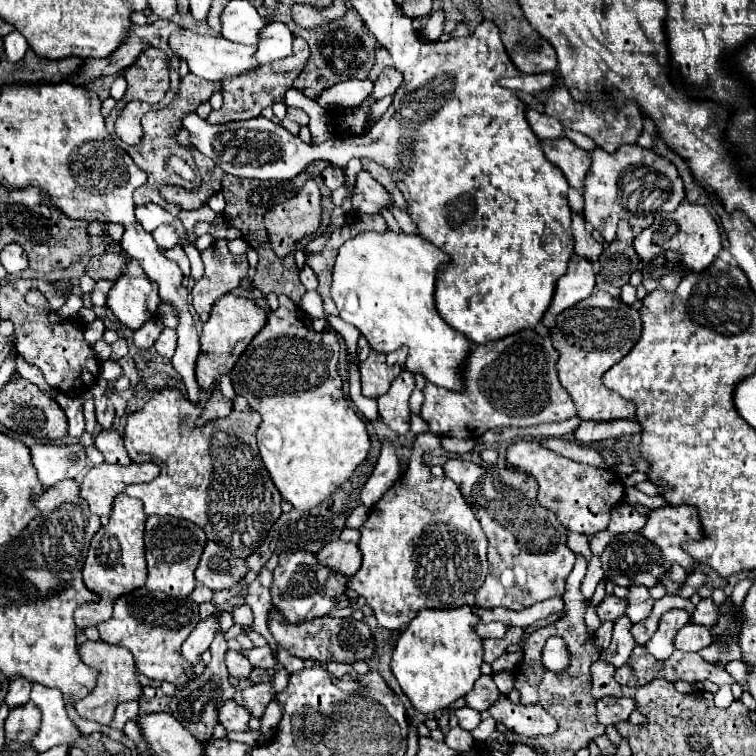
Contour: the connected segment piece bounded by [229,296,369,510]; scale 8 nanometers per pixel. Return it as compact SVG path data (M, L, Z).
M279 296L279 308L275 312L271 312L267 316L267 322L265 322L265 328L261 328L261 332L251 340L249 348L239 356L237 364L233 366L233 372L229 372L231 376L231 382L233 382L233 388L239 396L245 396L249 406L253 410L257 410L261 414L261 426L257 430L257 446L259 446L259 454L263 458L263 464L273 480L273 484L277 486L277 490L281 492L283 500L291 502L295 508L299 510L309 510L313 506L317 506L319 502L323 502L325 498L331 496L331 492L343 484L351 474L353 470L367 458L367 452L369 452L369 436L367 436L367 428L363 424L363 420L359 418L359 414L349 406L349 402L343 398L343 390L341 390L341 376L337 374L337 362L339 362L339 338L333 330L329 332L315 332L313 326L311 326L311 318L287 296Z

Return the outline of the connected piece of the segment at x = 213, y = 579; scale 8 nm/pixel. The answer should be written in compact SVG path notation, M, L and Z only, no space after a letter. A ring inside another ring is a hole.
M207 542L199 566L195 570L197 582L211 590L223 590L237 586L247 574L247 562L231 554L231 550Z

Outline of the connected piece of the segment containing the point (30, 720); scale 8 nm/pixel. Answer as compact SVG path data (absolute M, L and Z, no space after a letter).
M27 702L21 708L11 708L7 720L5 720L5 738L9 742L31 742L33 736L39 732L41 724L41 712L35 704Z

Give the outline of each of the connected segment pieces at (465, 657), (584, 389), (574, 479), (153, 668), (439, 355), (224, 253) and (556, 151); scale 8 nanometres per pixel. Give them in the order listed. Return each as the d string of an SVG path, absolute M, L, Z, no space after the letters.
M461 606L453 610L421 610L415 616L415 620L401 632L393 652L391 672L417 712L435 714L451 706L459 698L463 698L473 688L475 680L481 676L481 664L483 664L481 638L471 628L471 624L477 624L477 622L479 618L471 612L469 606Z
M597 292L587 300L581 300L579 304L561 312L557 316L555 328L549 330L549 336L559 352L559 382L571 394L577 416L581 420L609 422L635 416L635 406L613 390L605 388L601 382L601 376L613 364L617 364L637 344L641 336L641 318L635 306L627 306L607 292Z
M517 440L507 448L507 462L525 474L531 474L539 482L537 502L551 512L557 512L557 520L565 528L579 534L595 534L609 524L609 512L623 500L625 486L613 470L593 468L573 462L565 456L545 448L539 440Z
M137 588L131 594L119 596L115 600L113 616L107 622L101 622L97 626L97 630L99 630L99 638L103 642L125 646L133 654L137 670L141 674L145 674L147 678L161 680L161 682L167 680L167 682L171 682L175 686L181 686L191 678L191 668L193 668L189 662L185 662L181 658L181 644L193 632L197 622L199 622L199 606L195 604L195 610L193 610L193 600L191 598L173 598L173 596L167 596L163 592L151 592L147 588Z
M361 232L349 242L345 242L339 248L335 268L333 268L333 286L331 296L339 310L339 316L359 328L359 332L369 340L369 346L377 352L393 352L397 346L409 348L409 370L411 372L423 372L429 382L443 386L447 390L459 390L463 388L461 382L461 366L469 352L469 340L455 332L451 326L445 324L445 320L435 310L435 274L441 262L447 262L449 256L441 252L439 248L433 248L431 242L427 242L421 236L413 236L407 232Z
M217 240L211 248L201 252L205 262L205 276L191 288L191 304L199 318L209 318L211 306L217 298L233 292L239 280L248 274L249 262L245 256L235 256L225 248L225 240Z
M561 138L561 140L539 140L541 148L545 152L545 158L549 162L553 162L567 178L567 182L577 188L583 190L583 178L591 166L591 156L587 150L579 148L575 142L571 142L569 138Z

